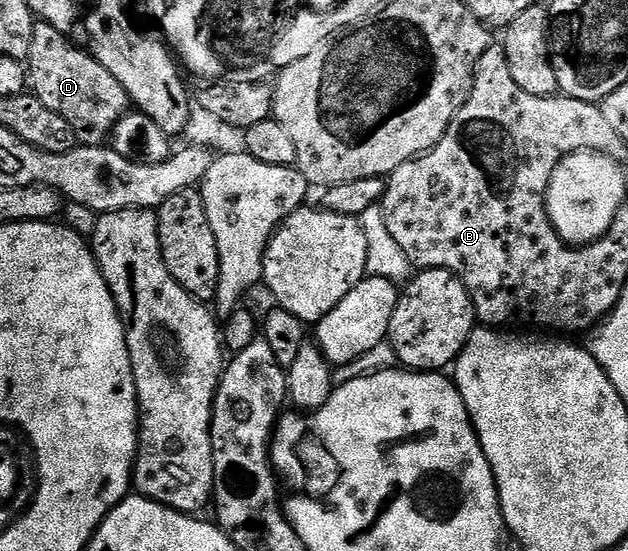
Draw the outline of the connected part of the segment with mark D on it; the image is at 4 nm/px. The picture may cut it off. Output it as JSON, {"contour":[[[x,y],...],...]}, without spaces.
{"contour":[[[36,23],[33,42],[25,61],[30,91],[49,110],[61,114],[73,126],[80,145],[99,146],[110,137],[115,123],[129,111],[125,86],[97,62],[90,51],[70,44],[68,33],[57,30],[52,24]]]}

